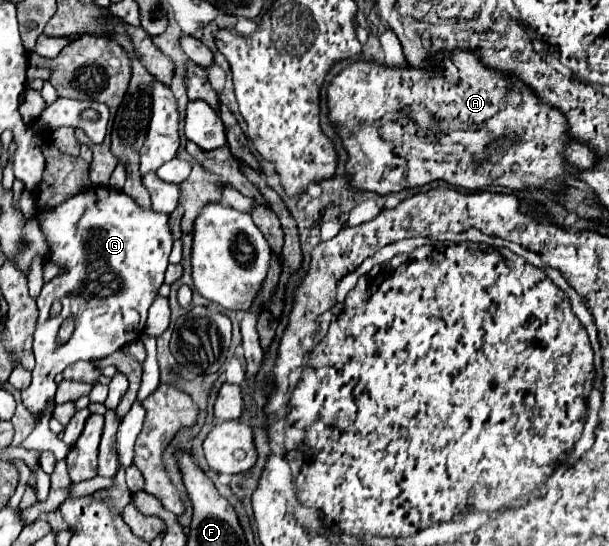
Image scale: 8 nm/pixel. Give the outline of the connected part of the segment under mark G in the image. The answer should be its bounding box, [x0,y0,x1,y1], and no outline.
[21,186,173,416]

